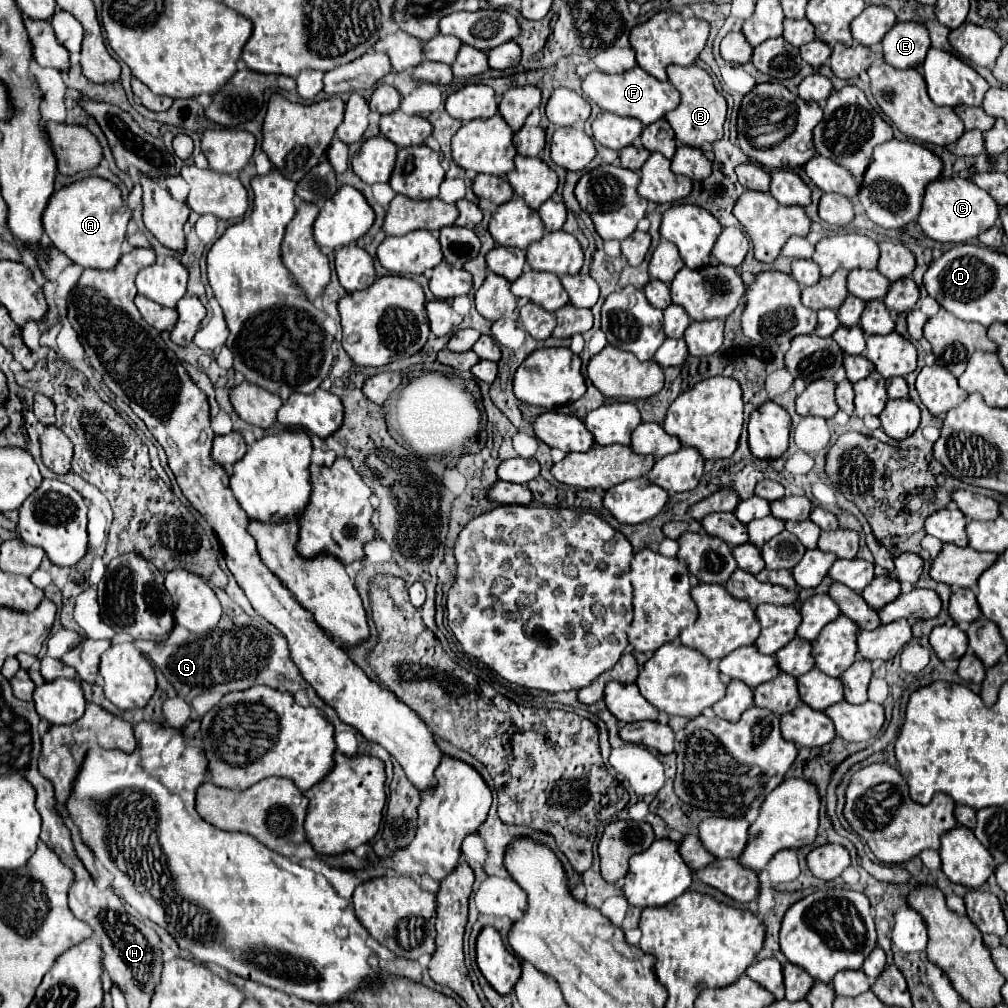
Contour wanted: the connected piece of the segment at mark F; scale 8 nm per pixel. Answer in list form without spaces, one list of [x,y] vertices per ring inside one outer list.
[[[638,66],[622,74],[590,72],[582,82],[582,90],[586,98],[596,102],[602,110],[618,114],[618,116],[638,118],[644,126],[656,122],[658,118],[664,118],[666,112],[674,110],[680,104],[680,92],[670,82],[660,82]]]

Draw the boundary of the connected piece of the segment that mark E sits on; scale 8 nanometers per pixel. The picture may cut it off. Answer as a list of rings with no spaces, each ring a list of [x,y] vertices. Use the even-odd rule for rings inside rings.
[[[896,22],[882,40],[884,60],[894,68],[916,68],[930,48],[926,26],[918,22]]]

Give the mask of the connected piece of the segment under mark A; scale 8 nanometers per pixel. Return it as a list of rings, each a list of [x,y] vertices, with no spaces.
[[[88,176],[54,192],[44,208],[42,226],[54,246],[72,262],[84,268],[114,268],[120,260],[120,244],[126,238],[126,224],[132,218],[120,190],[110,180]]]

